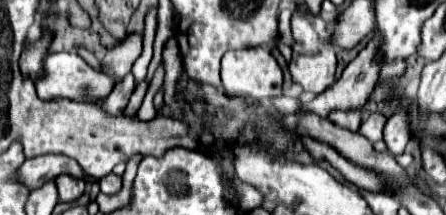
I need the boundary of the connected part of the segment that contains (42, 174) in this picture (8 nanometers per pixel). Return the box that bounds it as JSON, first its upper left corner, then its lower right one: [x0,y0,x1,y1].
[17,153,83,189]

